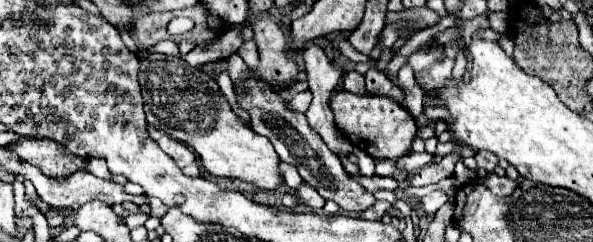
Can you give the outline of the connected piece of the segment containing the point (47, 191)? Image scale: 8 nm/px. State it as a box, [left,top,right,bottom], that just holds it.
[21,161,147,209]

